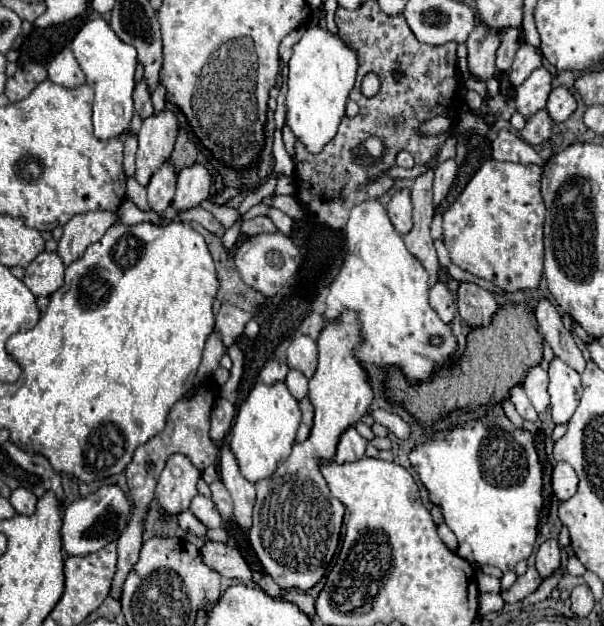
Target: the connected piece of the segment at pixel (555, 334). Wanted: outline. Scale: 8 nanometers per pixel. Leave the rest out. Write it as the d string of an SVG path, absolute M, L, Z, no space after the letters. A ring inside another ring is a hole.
M540 298L536 304L536 320L538 320L538 330L546 338L546 342L552 346L554 354L566 362L570 368L574 368L578 374L584 372L586 360L578 346L572 340L570 330L564 326L556 306L548 298Z

